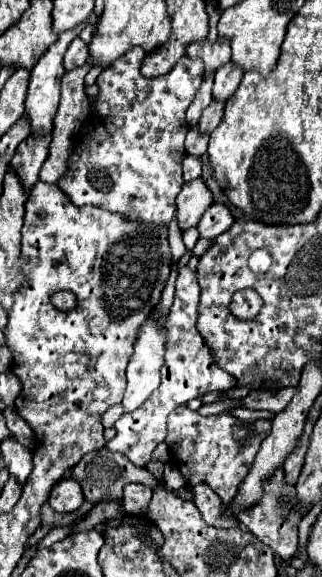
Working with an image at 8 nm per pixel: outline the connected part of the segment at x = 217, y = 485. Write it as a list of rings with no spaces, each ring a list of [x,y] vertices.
[[[178,406],[168,416],[168,436],[164,442],[168,444],[170,452],[174,454],[176,466],[178,466],[180,474],[184,476],[186,484],[188,486],[208,484],[222,498],[224,504],[230,504],[236,498],[238,488],[240,488],[242,480],[246,478],[246,474],[250,472],[250,466],[254,462],[256,452],[260,450],[262,440],[270,434],[270,428],[272,428],[270,420],[258,420],[248,426],[254,434],[250,438],[238,442],[238,440],[234,440],[234,432],[232,432],[234,426],[238,426],[238,424],[242,424],[242,422],[238,422],[230,414],[200,416],[198,412],[192,412],[188,406]]]

